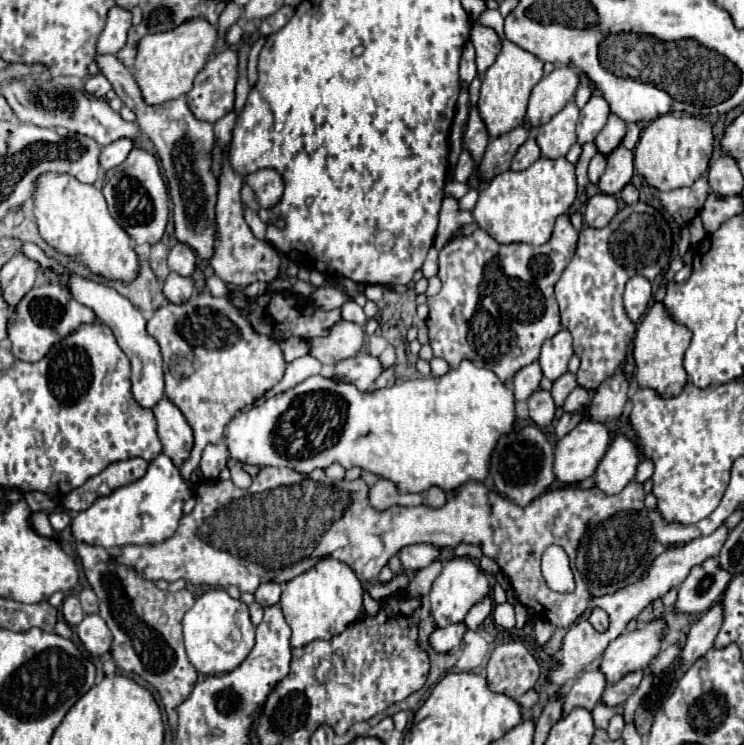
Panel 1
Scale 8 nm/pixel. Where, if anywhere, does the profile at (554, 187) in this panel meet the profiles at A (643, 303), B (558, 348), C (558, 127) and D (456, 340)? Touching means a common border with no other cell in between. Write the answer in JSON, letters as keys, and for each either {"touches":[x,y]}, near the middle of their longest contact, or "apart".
{"A":"apart","B":"apart","C":{"touches":[551,157]},"D":{"touches":[523,242]}}

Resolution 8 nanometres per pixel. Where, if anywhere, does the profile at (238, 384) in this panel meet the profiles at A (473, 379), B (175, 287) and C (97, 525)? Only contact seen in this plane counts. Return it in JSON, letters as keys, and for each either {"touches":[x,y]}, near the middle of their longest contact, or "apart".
{"A":{"touches":[234,416]},"B":{"touches":[181,303]},"C":{"touches":[182,475]}}

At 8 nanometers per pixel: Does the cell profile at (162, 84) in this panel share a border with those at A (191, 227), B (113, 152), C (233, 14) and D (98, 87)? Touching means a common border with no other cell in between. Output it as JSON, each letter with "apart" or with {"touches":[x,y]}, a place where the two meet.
{"A":{"touches":[142,96]},"B":"apart","C":{"touches":[216,33]},"D":"apart"}

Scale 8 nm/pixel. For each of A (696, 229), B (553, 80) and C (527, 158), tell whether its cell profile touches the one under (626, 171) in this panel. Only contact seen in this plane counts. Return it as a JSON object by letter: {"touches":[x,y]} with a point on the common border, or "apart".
{"A":"apart","B":"apart","C":"apart"}

